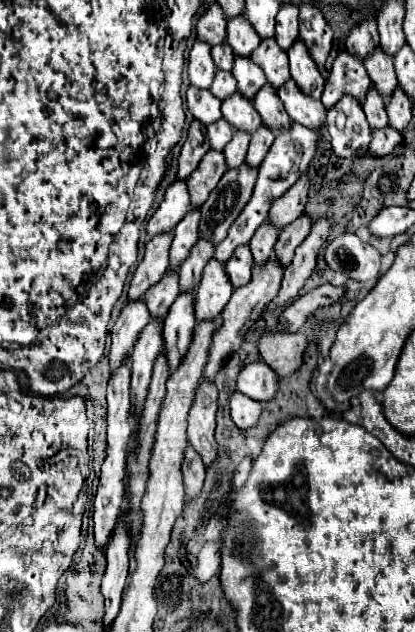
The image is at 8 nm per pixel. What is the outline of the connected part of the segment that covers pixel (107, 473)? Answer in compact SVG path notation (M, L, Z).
M128 362L110 378L108 384L108 448L106 448L106 460L102 464L102 476L100 476L100 488L94 500L94 546L100 552L106 552L114 528L118 524L118 518L122 514L122 506L126 500L126 456L130 446L130 434L132 434L132 418L130 418L130 368Z

